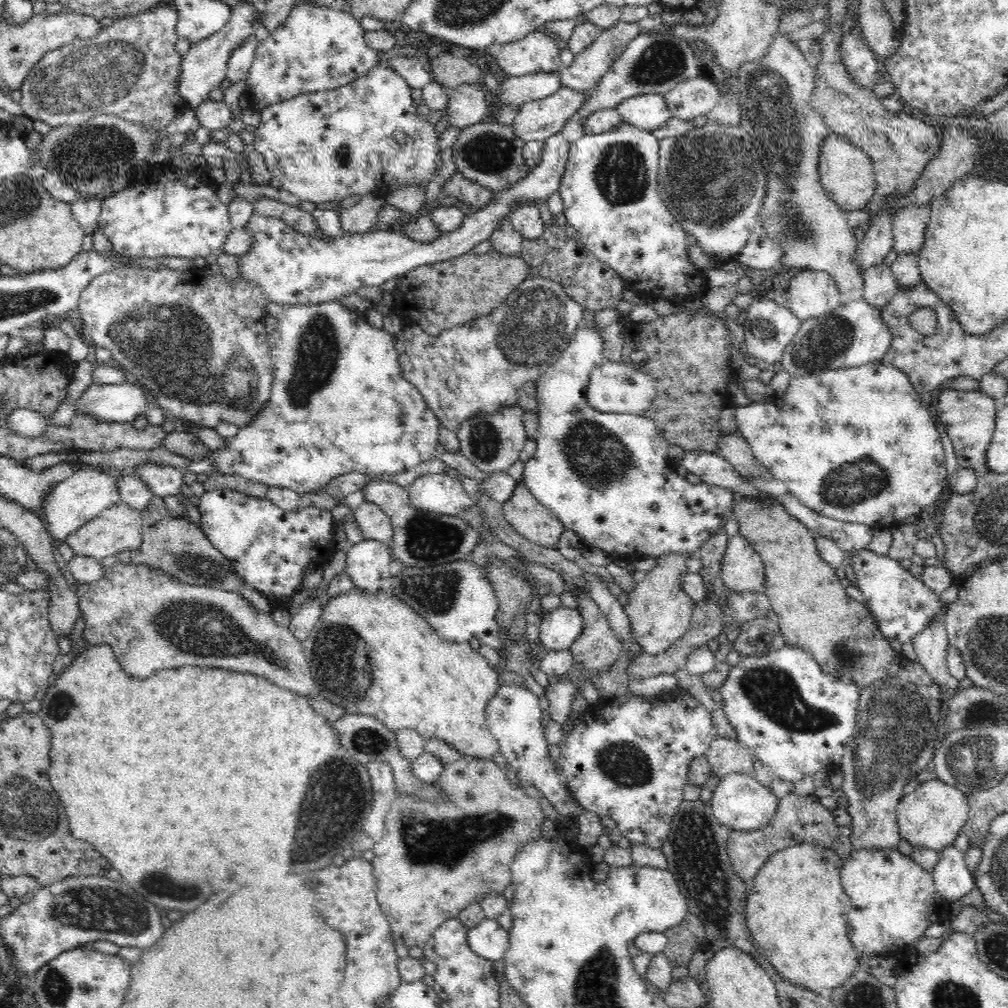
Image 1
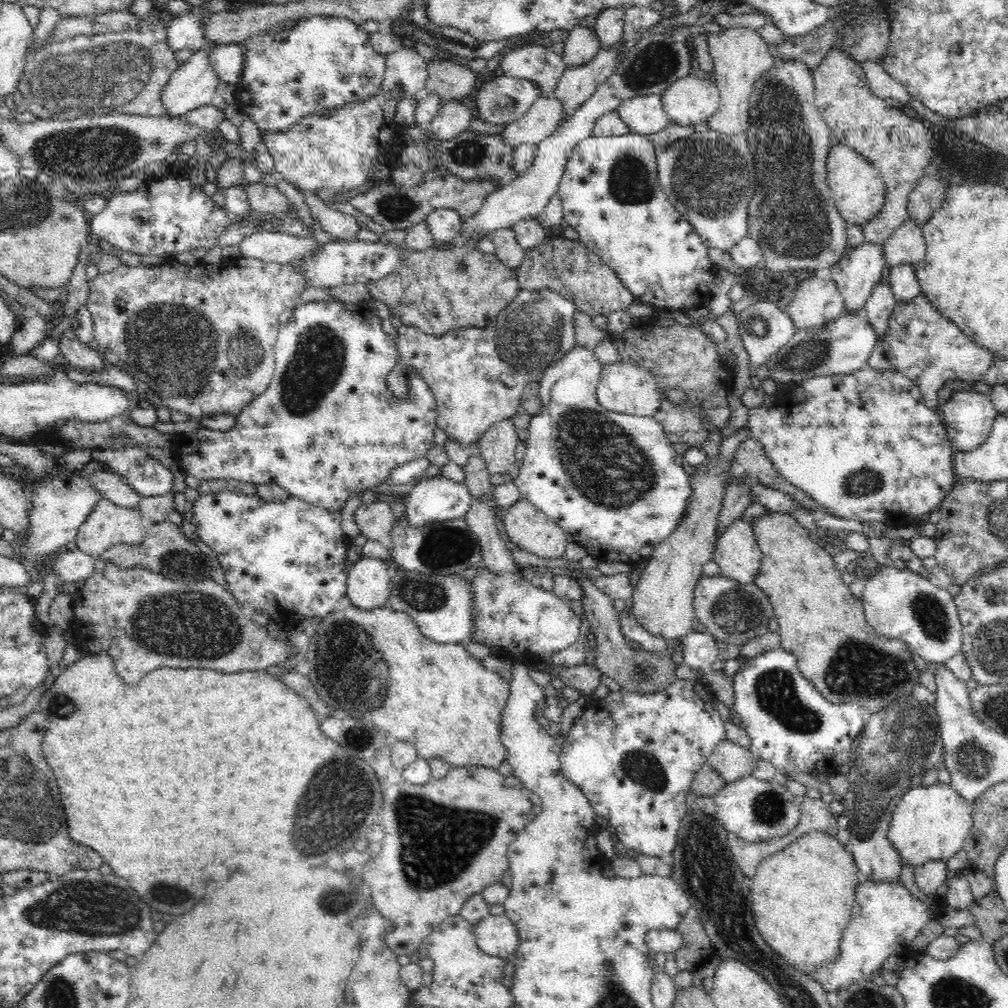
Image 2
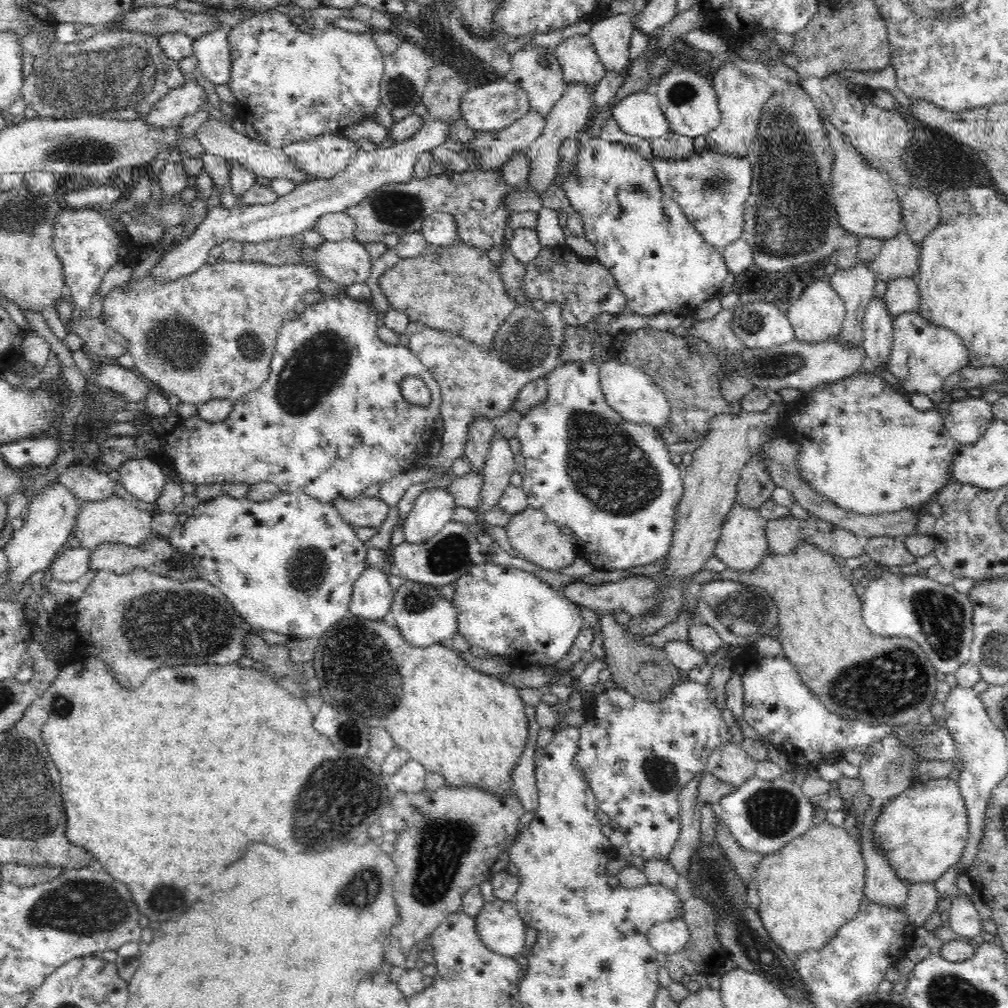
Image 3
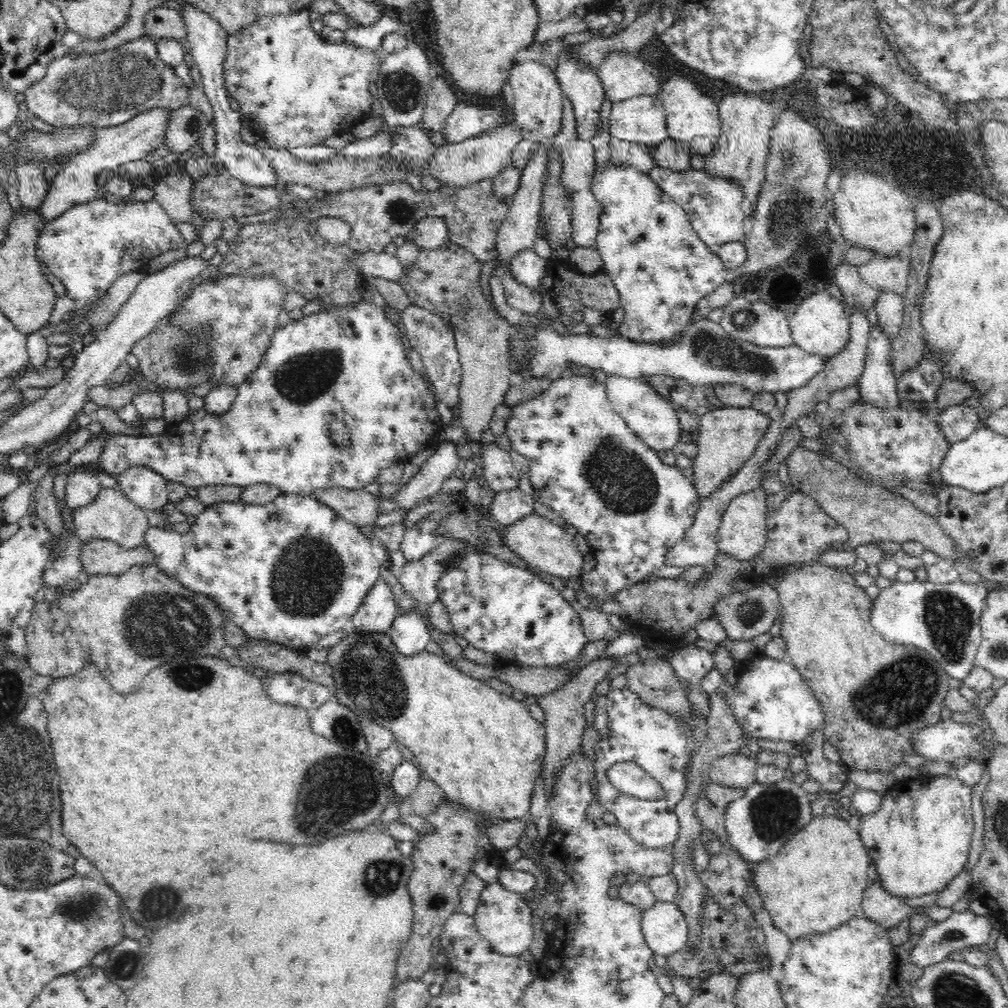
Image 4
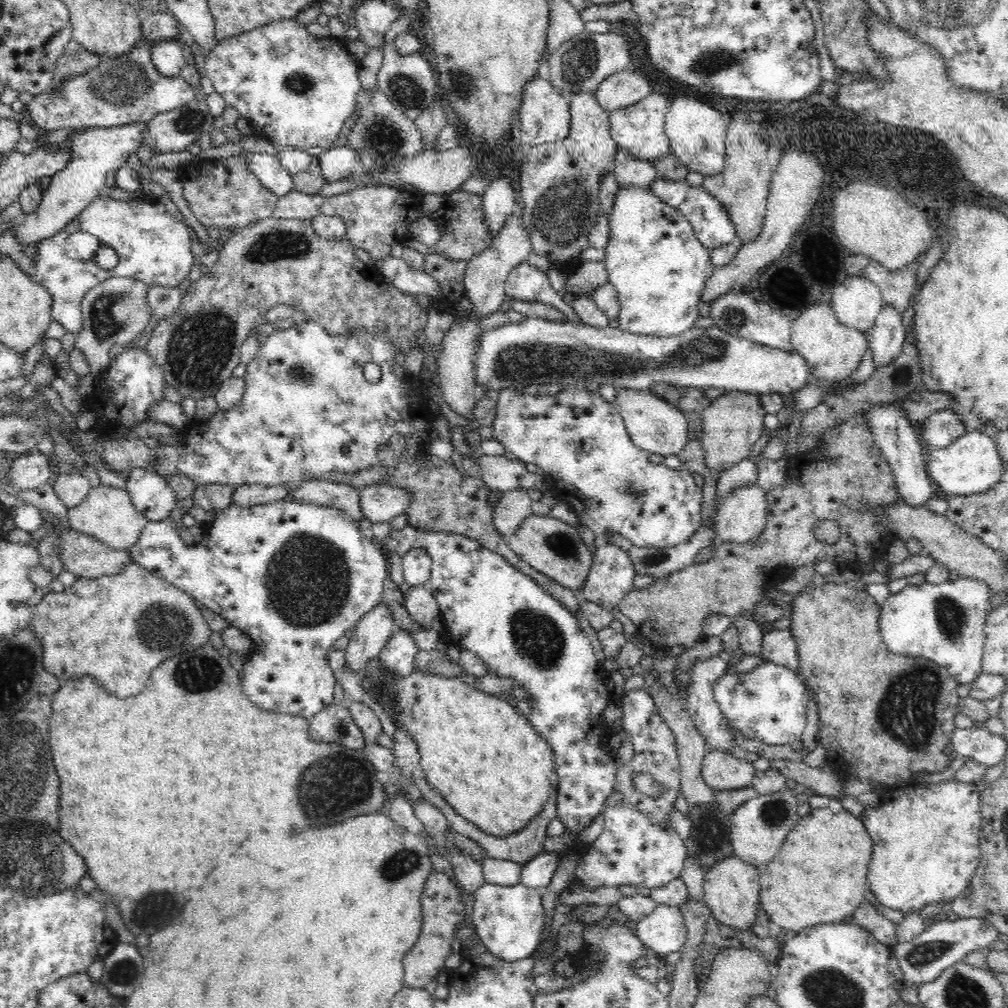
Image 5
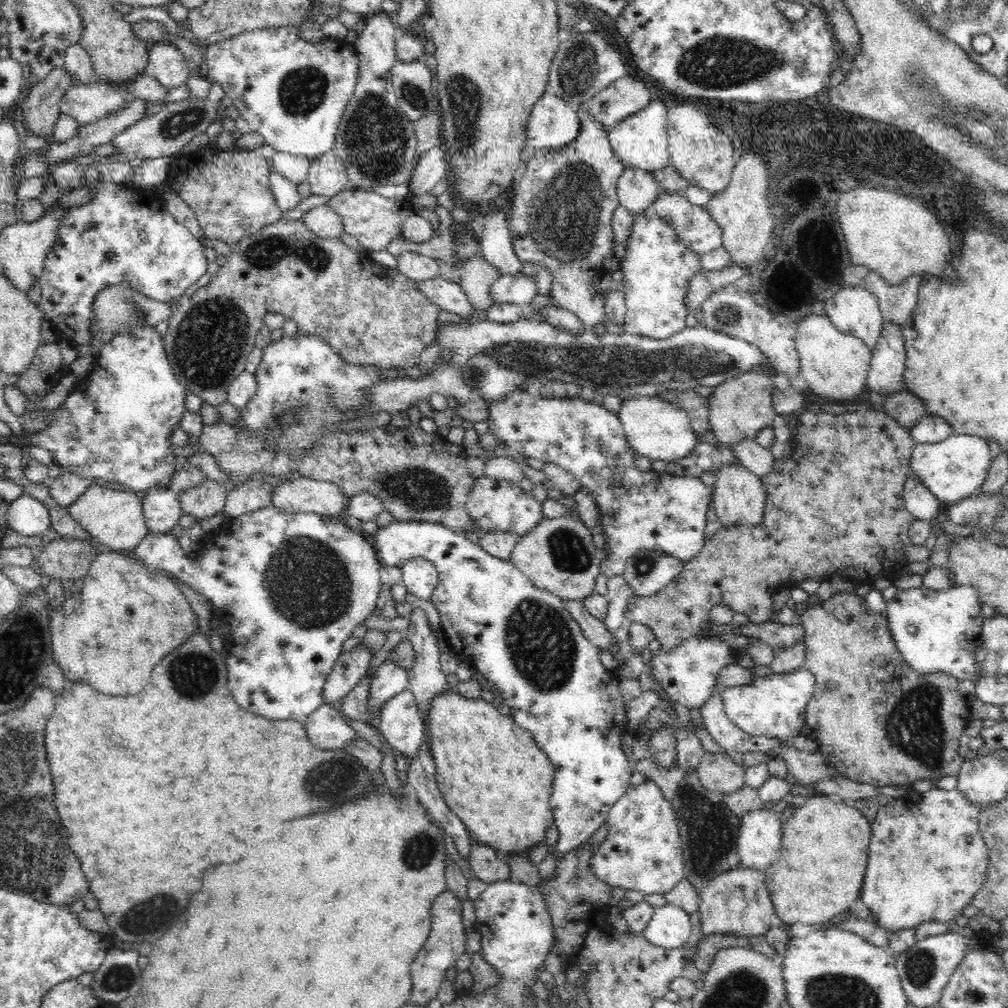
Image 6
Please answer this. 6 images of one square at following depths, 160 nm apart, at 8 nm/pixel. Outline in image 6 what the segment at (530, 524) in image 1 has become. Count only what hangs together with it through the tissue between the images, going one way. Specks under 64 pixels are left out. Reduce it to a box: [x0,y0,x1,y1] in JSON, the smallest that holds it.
[510,515,605,601]

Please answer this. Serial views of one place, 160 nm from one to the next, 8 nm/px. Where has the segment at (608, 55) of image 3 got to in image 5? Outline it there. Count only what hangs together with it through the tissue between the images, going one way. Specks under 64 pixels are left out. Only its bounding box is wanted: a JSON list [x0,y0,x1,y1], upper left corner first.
[595,68,652,113]

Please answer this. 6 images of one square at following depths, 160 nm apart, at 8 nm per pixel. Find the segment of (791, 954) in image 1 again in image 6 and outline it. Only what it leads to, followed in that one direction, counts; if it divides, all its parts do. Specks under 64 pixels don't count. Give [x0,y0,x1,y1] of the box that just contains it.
[765,795,872,927]

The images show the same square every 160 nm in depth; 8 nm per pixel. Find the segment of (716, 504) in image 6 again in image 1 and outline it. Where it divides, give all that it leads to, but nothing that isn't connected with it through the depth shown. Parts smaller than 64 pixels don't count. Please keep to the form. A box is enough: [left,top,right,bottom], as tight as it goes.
[721,534,765,592]

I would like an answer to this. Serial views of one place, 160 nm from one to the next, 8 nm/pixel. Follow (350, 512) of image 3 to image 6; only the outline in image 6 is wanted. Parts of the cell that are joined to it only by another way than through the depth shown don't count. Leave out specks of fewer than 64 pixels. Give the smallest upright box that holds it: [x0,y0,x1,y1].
[271,477,349,517]

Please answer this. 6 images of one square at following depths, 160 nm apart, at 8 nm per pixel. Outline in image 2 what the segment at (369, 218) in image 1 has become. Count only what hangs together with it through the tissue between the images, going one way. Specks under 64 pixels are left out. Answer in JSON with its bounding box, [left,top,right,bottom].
[301,192,361,241]

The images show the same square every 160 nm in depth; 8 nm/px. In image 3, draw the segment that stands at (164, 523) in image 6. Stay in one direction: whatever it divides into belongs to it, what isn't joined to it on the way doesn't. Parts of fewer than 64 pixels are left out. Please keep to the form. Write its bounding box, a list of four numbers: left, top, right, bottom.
[114,456,168,504]

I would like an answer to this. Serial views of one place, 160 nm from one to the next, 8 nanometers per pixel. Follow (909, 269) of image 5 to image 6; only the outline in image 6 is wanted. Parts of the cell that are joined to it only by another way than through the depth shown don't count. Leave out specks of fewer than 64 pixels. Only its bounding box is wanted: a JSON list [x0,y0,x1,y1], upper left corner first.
[862,270,924,326]

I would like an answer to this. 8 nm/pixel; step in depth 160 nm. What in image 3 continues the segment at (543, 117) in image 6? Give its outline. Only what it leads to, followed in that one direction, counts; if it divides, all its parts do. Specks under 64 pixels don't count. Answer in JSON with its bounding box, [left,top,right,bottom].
[504,45,565,117]

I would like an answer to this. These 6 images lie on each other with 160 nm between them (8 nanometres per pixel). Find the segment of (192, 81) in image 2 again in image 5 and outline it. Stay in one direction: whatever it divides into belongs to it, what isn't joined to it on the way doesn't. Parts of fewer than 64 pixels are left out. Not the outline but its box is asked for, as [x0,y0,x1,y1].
[13,122,146,248]

